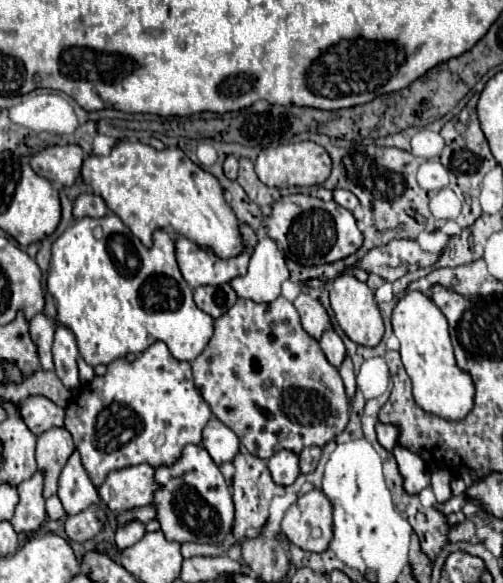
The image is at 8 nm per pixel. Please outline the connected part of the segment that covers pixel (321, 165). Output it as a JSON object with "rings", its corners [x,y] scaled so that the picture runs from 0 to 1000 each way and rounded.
{"rings":[[[620,242],[586,244],[535,250],[515,261],[507,274],[507,295],[515,309],[531,319],[571,322],[571,319],[630,319],[642,316],[658,298],[658,271],[642,250]]]}

